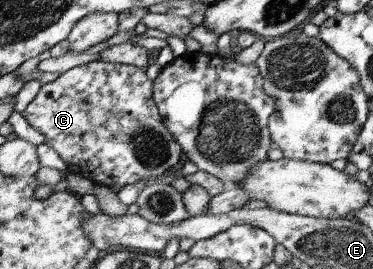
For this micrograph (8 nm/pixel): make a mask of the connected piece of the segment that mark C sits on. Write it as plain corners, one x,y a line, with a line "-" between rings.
95,60
84,65
79,65
65,72
62,72
55,80
42,84
35,97
27,104
26,108
20,112
25,122
41,133
45,144
57,152
57,156
63,160
68,167
68,170
75,170
81,176
89,179
94,185
103,185
109,187
114,193
117,193
122,186
126,184
135,184
139,180
157,176
163,172
175,170
182,163
182,150
175,142
175,139
169,134
167,128
160,119
155,101
152,99
152,81
147,79
145,75
146,67
137,68
124,64
104,63
103,61

